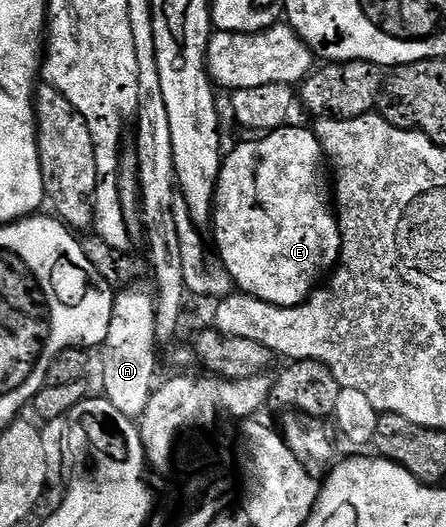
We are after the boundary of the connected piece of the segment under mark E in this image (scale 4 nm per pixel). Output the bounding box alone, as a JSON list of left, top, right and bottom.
[213,125,342,307]

